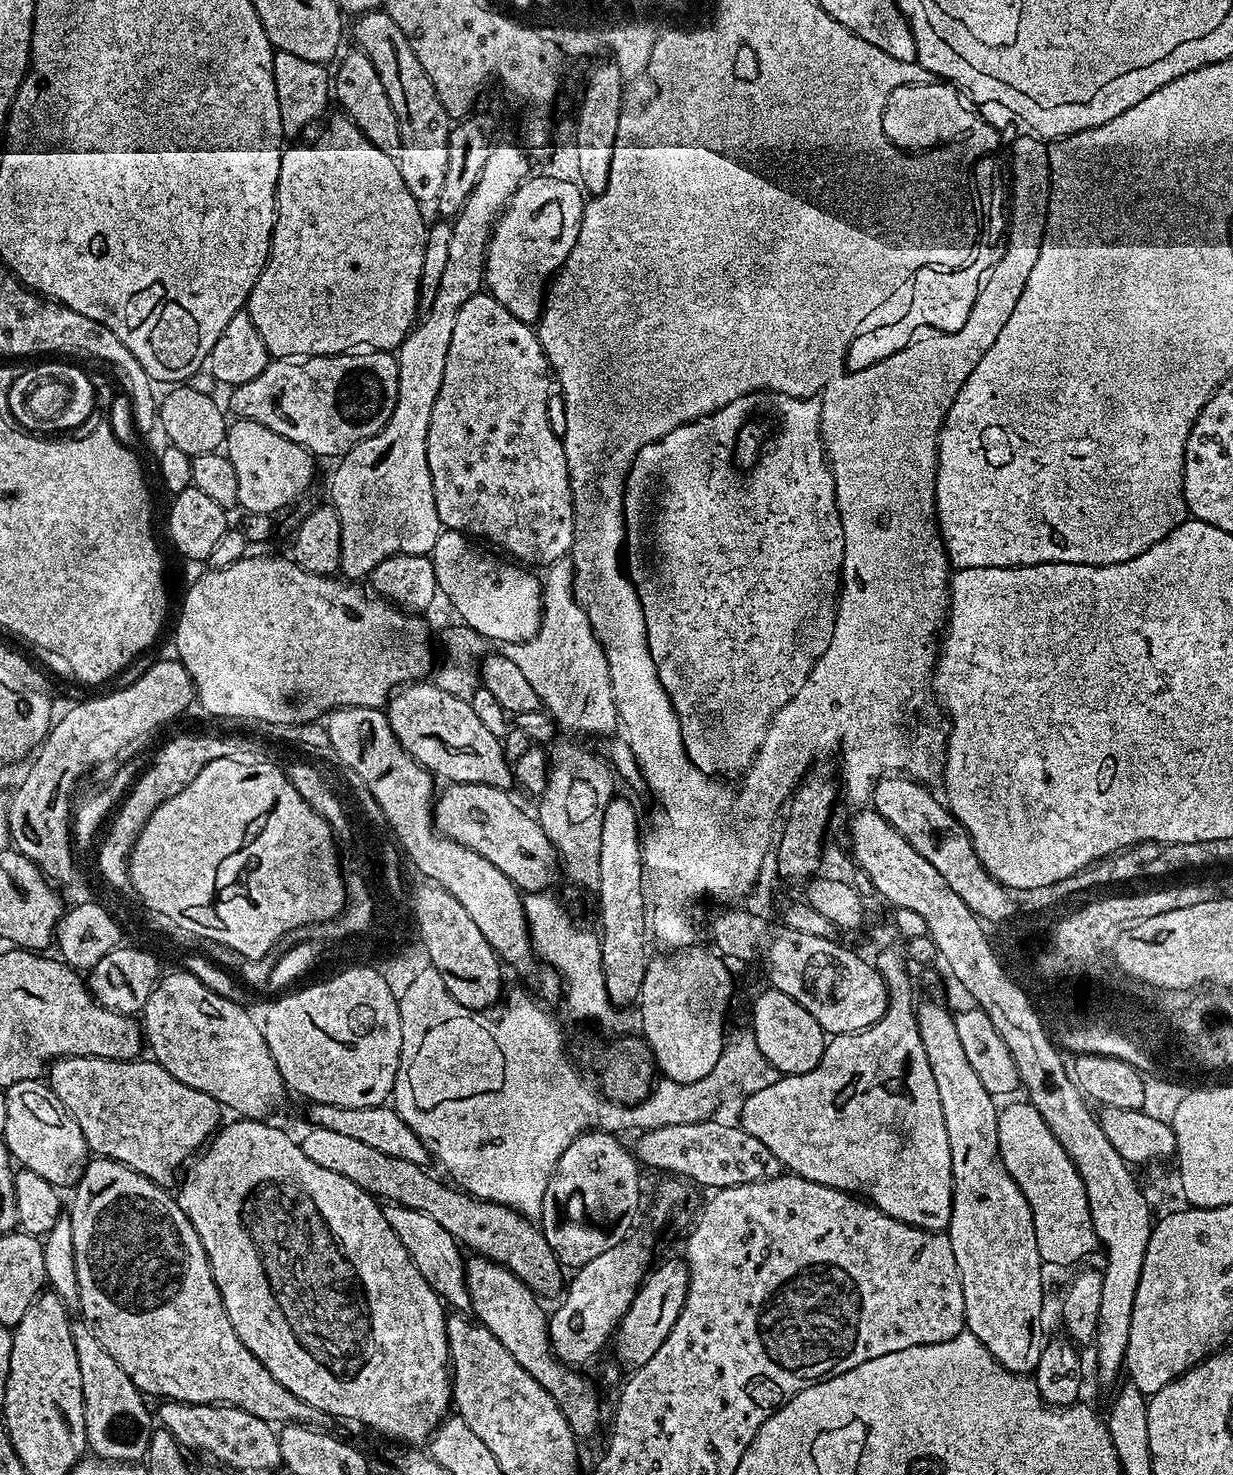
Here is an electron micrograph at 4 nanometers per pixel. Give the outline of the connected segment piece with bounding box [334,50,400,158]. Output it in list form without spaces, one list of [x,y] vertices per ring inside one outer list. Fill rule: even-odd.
[[[361,50],[345,51],[339,57],[340,65],[334,68],[334,100],[340,103],[339,111],[352,120],[354,126],[366,138],[390,157],[400,154],[400,135],[398,134],[398,118],[394,118],[394,108],[390,106],[390,98],[382,86],[382,79],[374,68],[369,56]]]

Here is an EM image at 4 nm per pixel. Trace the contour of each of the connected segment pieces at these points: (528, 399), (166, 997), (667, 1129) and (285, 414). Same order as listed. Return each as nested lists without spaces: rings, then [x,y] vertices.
[[[481,294],[470,298],[470,302],[462,305],[462,310],[458,310],[458,319],[454,322],[454,334],[450,338],[450,354],[446,354],[446,370],[442,374],[442,390],[438,390],[438,402],[434,402],[434,414],[430,414],[430,430],[428,431],[428,445],[426,446],[426,458],[430,466],[430,478],[432,479],[432,493],[434,494],[434,506],[438,506],[438,518],[441,525],[449,532],[462,532],[469,537],[477,538],[481,536],[484,540],[489,540],[492,544],[497,544],[504,553],[513,561],[519,562],[524,566],[533,566],[532,564],[552,564],[555,560],[560,560],[569,555],[572,550],[572,539],[574,538],[574,502],[572,501],[572,491],[570,490],[570,478],[568,477],[568,467],[566,466],[566,450],[564,442],[559,431],[552,429],[552,420],[548,417],[548,380],[550,384],[550,369],[548,359],[542,350],[540,340],[536,336],[536,329],[533,325],[524,324],[518,318],[514,318],[514,314],[510,314],[510,310],[506,310],[506,306],[502,306],[502,302],[498,302],[492,296]]]
[[[185,970],[161,975],[156,981],[156,989],[150,994],[142,1013],[142,1031],[147,1047],[152,1047],[151,1059],[178,1082],[210,1094],[225,1109],[246,1120],[267,1121],[271,1112],[276,1112],[284,1104],[286,1085],[274,1058],[268,1049],[261,1025],[252,1021],[252,1016],[243,1004],[220,997]]]
[[[711,1118],[690,1125],[670,1125],[641,1131],[635,1137],[634,1155],[645,1169],[657,1168],[660,1172],[670,1172],[666,1174],[675,1174],[680,1178],[689,1176],[694,1183],[701,1184],[707,1190],[769,1180],[785,1171],[784,1163],[776,1157],[774,1150],[770,1150],[770,1146],[758,1142],[754,1134],[735,1123],[719,1124],[717,1120]]]
[[[349,350],[333,356],[276,358],[268,363],[266,370],[262,370],[262,374],[258,374],[258,378],[239,385],[233,392],[236,393],[232,396],[232,408],[243,419],[258,422],[262,426],[274,430],[274,434],[282,434],[282,438],[290,438],[290,442],[298,442],[298,446],[302,446],[307,452],[312,453],[313,457],[333,456],[333,458],[339,458],[358,442],[378,434],[378,430],[382,430],[382,426],[386,426],[386,422],[390,422],[390,414],[394,412],[394,402],[398,398],[398,362],[395,355],[388,350]]]

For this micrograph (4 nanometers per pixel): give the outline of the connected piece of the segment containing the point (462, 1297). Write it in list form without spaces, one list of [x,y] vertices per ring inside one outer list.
[[[391,1202],[385,1203],[383,1210],[386,1222],[390,1222],[390,1230],[398,1234],[402,1246],[406,1246],[406,1254],[410,1254],[414,1266],[418,1266],[422,1278],[426,1278],[428,1285],[440,1295],[441,1301],[452,1310],[471,1309],[470,1294],[467,1292],[466,1256],[460,1241],[453,1238],[446,1226],[422,1210]]]

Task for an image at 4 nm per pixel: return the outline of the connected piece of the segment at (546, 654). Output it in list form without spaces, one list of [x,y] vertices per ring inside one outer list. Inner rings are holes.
[[[545,583],[542,588],[540,629],[536,637],[521,644],[500,644],[498,652],[499,655],[510,658],[510,662],[514,662],[518,670],[522,670],[522,675],[530,681],[530,686],[534,686],[534,694],[538,694],[543,711],[552,717],[557,729],[564,731],[565,728],[566,731],[577,732],[580,736],[605,735],[604,737],[617,731],[616,699],[612,693],[610,666],[604,646],[592,629],[586,610],[577,602],[571,583]]]

